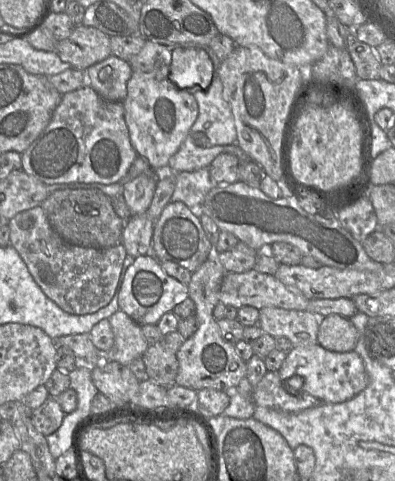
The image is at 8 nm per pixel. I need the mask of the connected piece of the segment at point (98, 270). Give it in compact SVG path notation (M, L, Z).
M41 206L16 214L7 224L10 245L19 253L43 293L60 309L72 315L86 315L109 304L127 256L122 243L101 249L69 244L52 228Z

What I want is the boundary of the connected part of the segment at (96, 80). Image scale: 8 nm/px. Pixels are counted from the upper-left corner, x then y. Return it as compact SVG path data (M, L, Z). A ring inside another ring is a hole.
M109 56L84 71L87 85L91 86L103 99L123 102L127 95L127 82L133 69L117 56Z

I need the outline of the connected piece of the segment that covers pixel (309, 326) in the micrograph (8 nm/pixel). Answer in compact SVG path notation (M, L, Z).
M264 307L259 310L258 325L264 333L273 337L286 337L292 346L311 346L318 343L317 334L323 318L323 316L316 316L309 311Z

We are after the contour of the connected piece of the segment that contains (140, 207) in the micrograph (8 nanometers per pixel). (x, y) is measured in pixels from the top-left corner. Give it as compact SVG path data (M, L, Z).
M155 172L141 174L129 181L121 181L122 193L132 215L146 214L157 183Z

